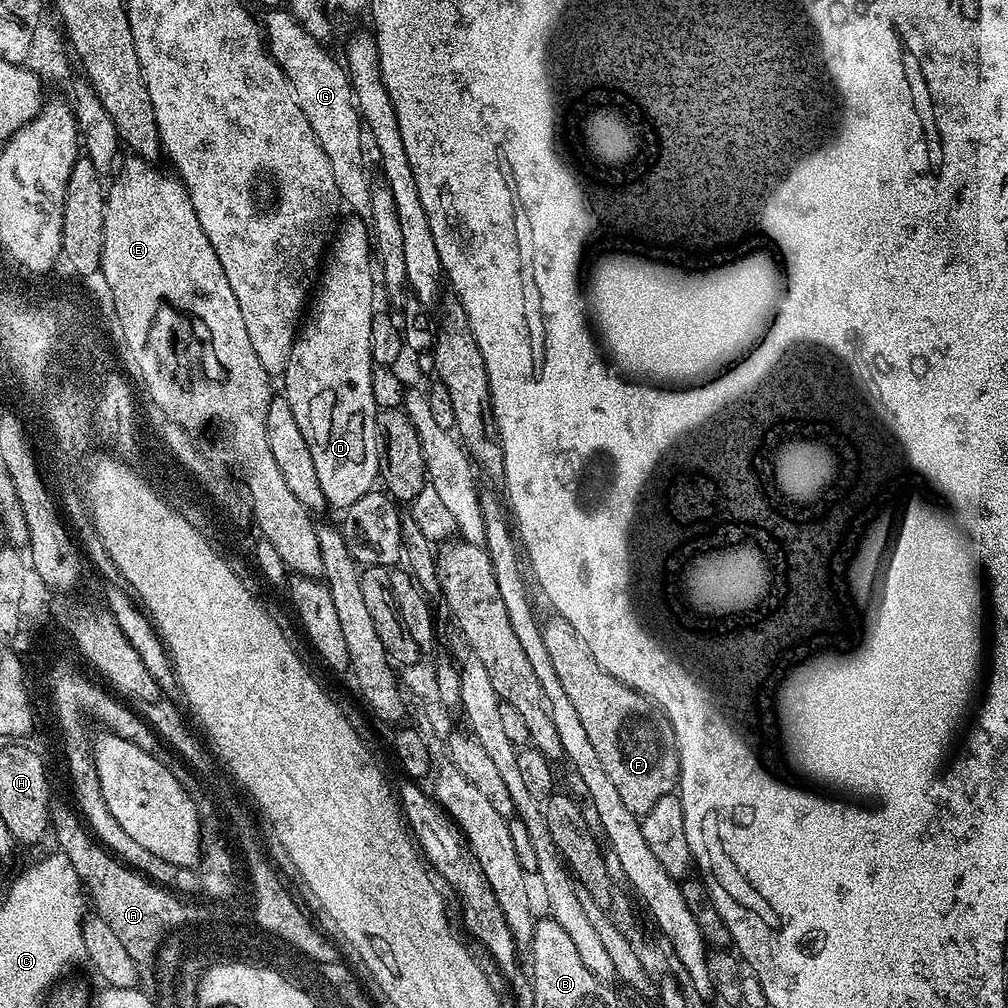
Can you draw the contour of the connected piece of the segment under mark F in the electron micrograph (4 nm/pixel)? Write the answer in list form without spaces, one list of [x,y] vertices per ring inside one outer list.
[[[555,614],[549,616],[548,621],[543,621],[542,631],[550,662],[554,662],[554,674],[558,674],[558,682],[562,682],[570,702],[574,702],[574,707],[578,709],[582,726],[606,774],[610,774],[614,787],[618,789],[622,802],[626,802],[626,807],[637,814],[650,811],[660,798],[677,791],[680,755],[675,739],[644,740],[644,728],[648,732],[656,732],[660,728],[660,720],[662,724],[661,713],[652,701],[602,670],[594,654],[590,654],[590,646],[586,646],[578,630],[574,630],[566,618]]]

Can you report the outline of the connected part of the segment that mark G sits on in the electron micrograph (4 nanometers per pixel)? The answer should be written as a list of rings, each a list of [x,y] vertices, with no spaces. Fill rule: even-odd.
[[[280,8],[266,13],[264,20],[262,16],[262,31],[268,52],[292,84],[294,94],[298,98],[298,106],[302,106],[302,114],[306,114],[310,130],[314,130],[314,138],[318,138],[322,150],[326,150],[326,158],[330,158],[334,186],[338,186],[341,201],[347,207],[349,204],[352,207],[349,209],[355,215],[367,217],[371,210],[374,184],[373,181],[368,181],[368,172],[364,169],[366,132],[362,127],[356,98],[352,94],[347,67],[337,57],[336,61],[330,53],[324,51],[325,45],[315,36],[311,36],[304,26],[292,17],[291,12]]]

